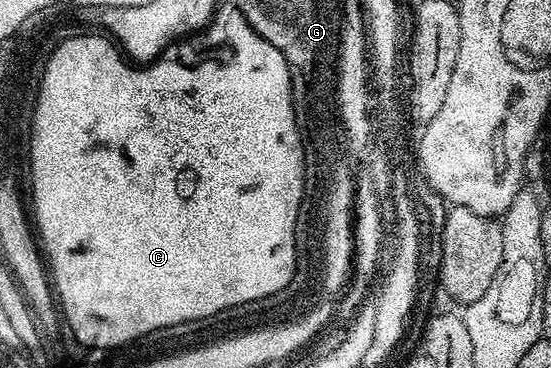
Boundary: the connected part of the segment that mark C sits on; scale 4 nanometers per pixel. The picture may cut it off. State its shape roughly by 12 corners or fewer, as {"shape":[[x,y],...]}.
{"shape":[[45,70],[35,200],[75,332],[275,292],[286,71]]}

